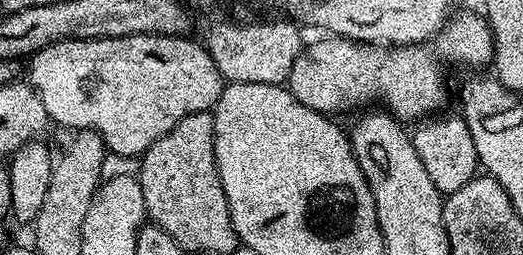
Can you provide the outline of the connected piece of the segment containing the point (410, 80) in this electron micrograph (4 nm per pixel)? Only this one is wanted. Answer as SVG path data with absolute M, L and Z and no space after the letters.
M322 36L319 42L307 45L296 56L288 79L288 88L308 108L327 116L338 116L341 110L354 110L369 102L383 102L385 109L399 120L422 120L433 115L446 102L446 86L442 83L442 66L426 44L379 48L368 42L354 42L350 38Z

